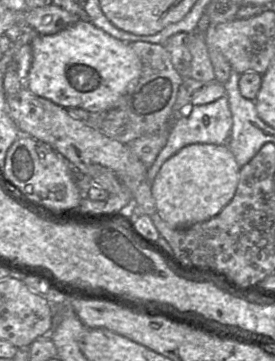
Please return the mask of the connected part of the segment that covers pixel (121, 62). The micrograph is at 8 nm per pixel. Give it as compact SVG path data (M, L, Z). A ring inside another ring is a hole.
M79 20L52 35L39 34L31 42L32 64L25 87L64 108L111 109L142 72L142 63L129 42L109 35L89 20Z

